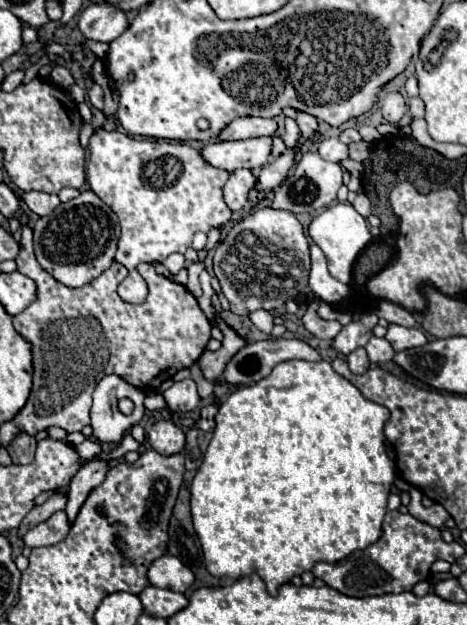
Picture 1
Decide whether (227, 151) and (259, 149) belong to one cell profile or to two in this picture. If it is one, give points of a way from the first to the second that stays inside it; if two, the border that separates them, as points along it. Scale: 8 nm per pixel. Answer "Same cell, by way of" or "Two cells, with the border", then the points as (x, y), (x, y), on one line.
Same cell, by way of (244, 154)

